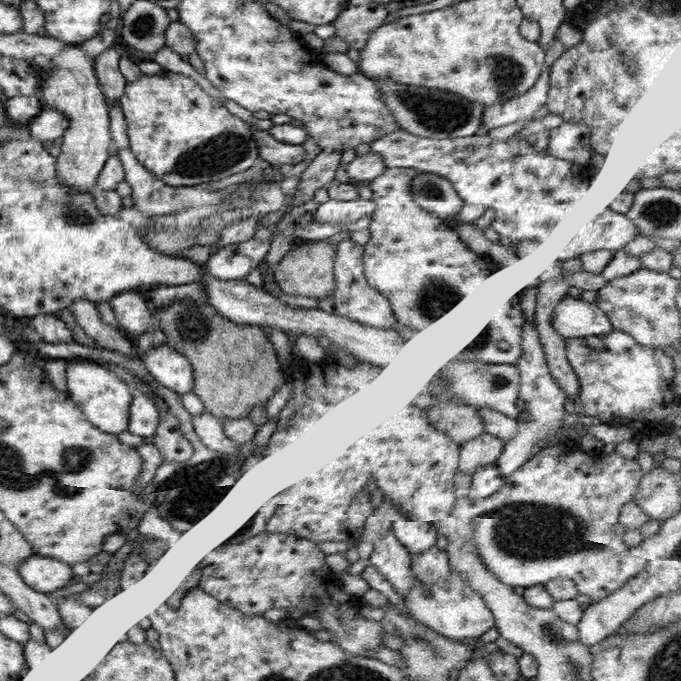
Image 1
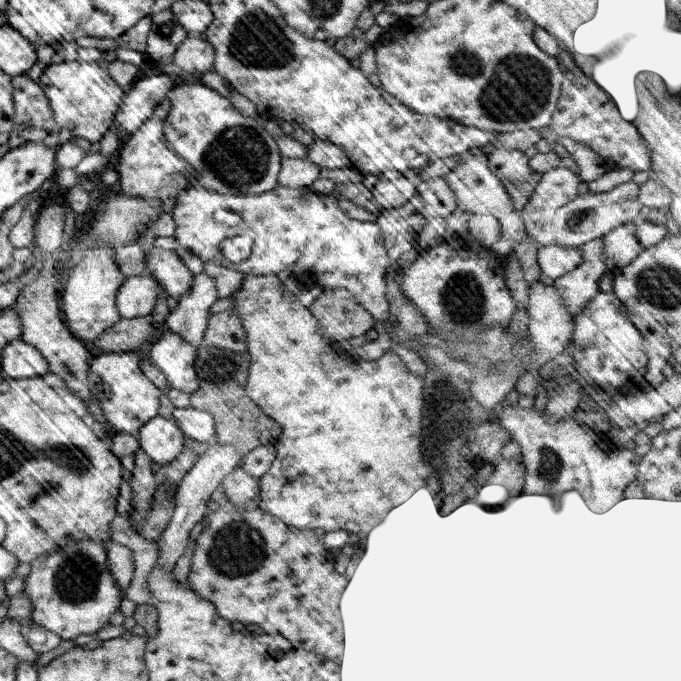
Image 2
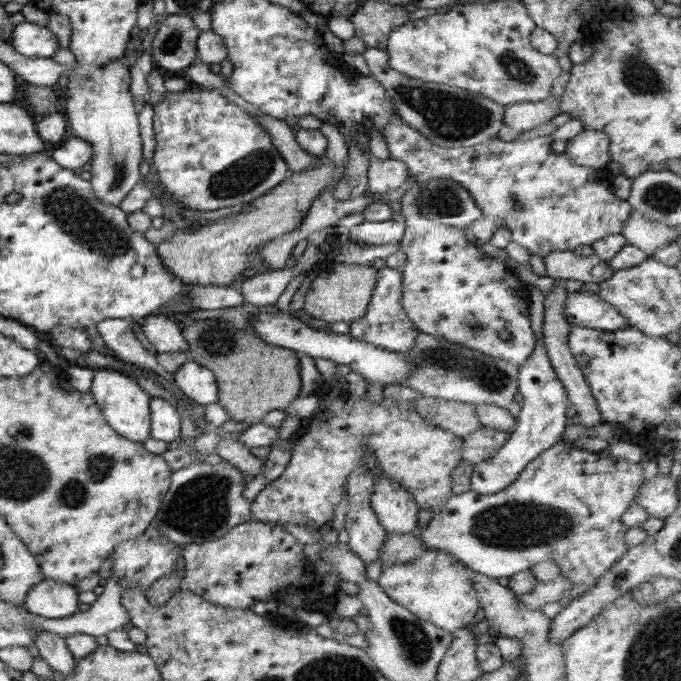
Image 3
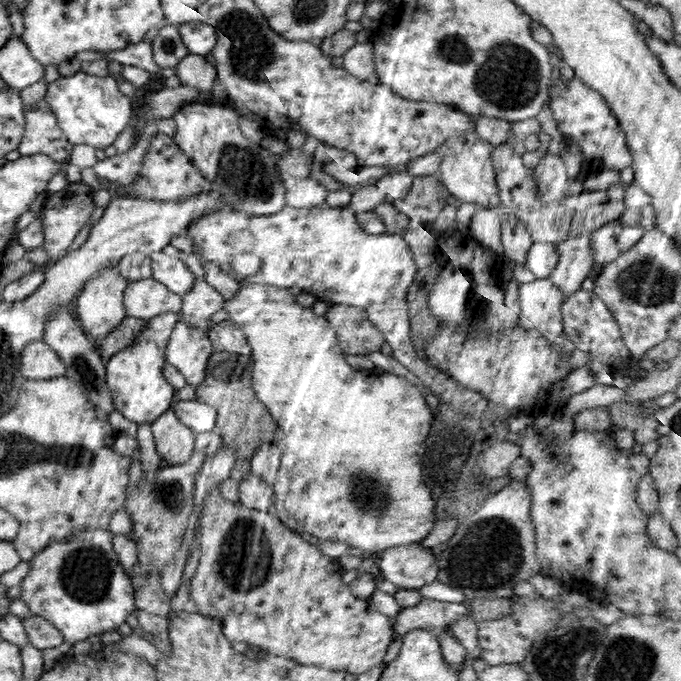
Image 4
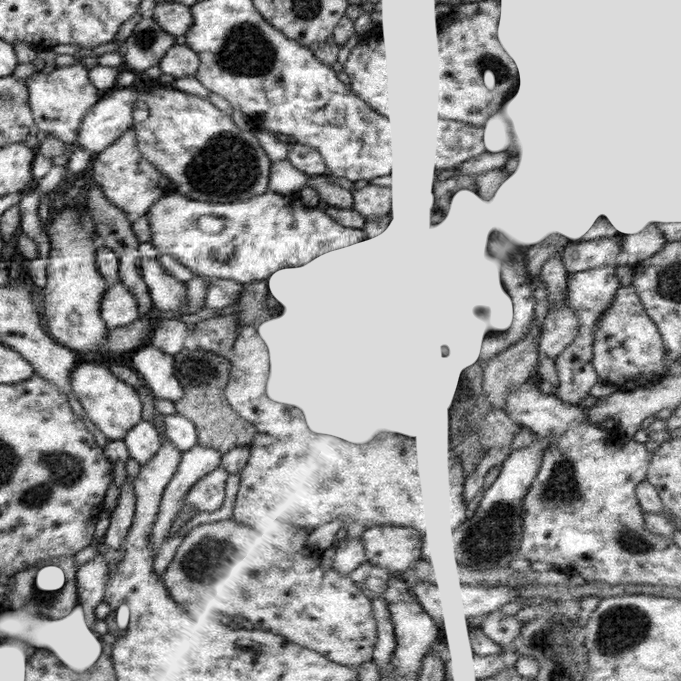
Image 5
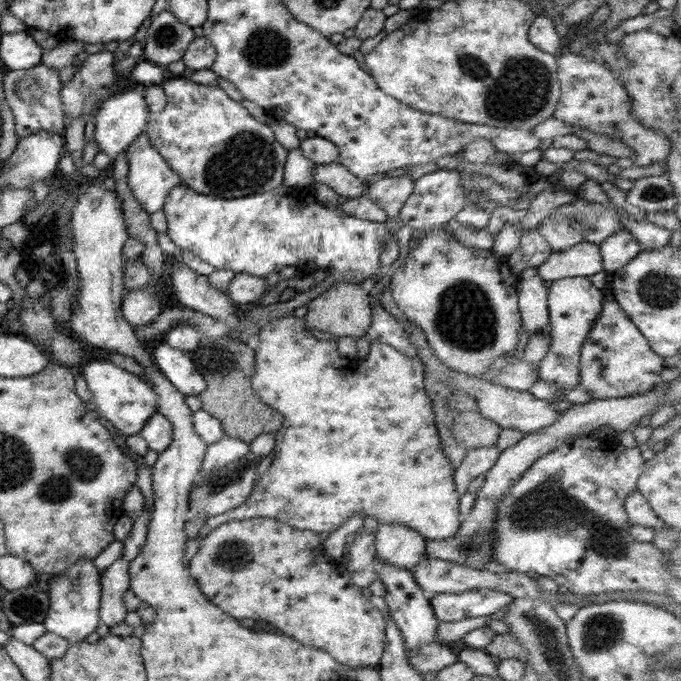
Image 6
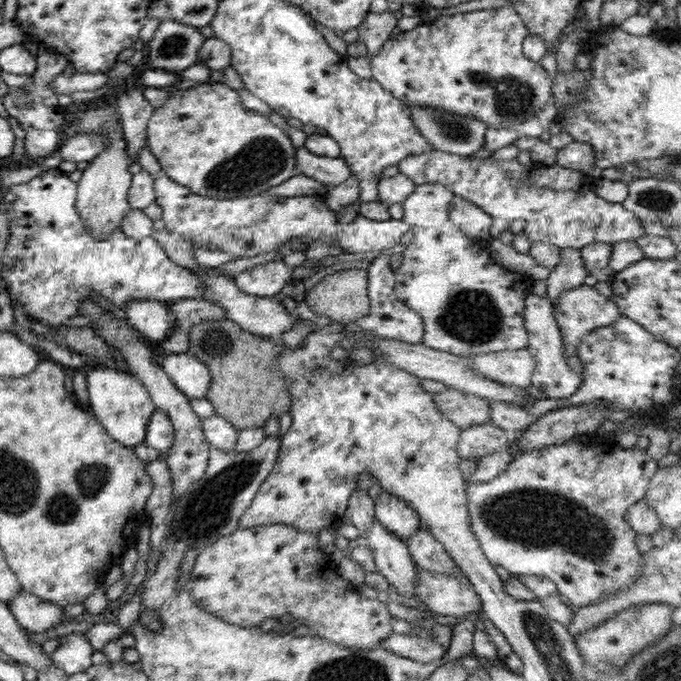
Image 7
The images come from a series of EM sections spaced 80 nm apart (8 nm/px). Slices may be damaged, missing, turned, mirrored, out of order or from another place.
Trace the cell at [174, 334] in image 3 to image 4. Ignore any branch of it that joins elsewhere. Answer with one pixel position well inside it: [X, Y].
[142, 300]

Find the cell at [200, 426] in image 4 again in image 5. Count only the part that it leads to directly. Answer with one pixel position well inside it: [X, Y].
[180, 432]

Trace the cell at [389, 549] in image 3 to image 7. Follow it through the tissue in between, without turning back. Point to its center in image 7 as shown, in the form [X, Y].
[425, 553]

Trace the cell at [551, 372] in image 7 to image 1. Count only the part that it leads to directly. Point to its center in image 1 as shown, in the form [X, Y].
[544, 399]

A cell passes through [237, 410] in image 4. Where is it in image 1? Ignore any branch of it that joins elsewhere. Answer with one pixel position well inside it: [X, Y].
[231, 368]

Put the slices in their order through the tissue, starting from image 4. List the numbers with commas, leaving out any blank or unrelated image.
4, 2, 5, 6, 7, 1, 3

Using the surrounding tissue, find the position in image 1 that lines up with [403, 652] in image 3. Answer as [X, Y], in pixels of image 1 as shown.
[419, 665]

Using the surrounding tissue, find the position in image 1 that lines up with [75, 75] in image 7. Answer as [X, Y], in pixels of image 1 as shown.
[55, 38]

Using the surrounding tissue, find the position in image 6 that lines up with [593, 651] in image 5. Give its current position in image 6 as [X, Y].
[573, 658]

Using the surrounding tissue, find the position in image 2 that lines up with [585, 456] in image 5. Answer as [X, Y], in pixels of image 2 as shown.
[574, 462]

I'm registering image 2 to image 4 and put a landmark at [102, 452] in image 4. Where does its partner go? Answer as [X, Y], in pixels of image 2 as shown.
[90, 452]

